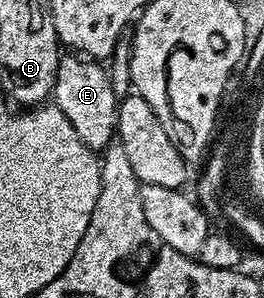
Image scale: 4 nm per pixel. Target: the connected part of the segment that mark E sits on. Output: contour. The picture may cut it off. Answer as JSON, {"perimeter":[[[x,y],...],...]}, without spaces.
{"perimeter":[[[64,56],[61,57],[58,64],[58,76],[54,80],[51,101],[70,120],[78,136],[91,150],[102,152],[117,137],[116,117],[120,111],[118,95],[112,87],[112,75],[107,69],[104,70],[99,61],[93,60],[87,56]]]}

